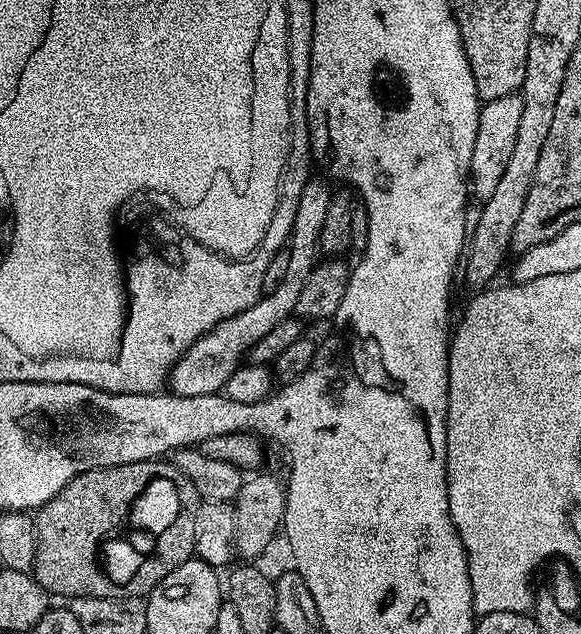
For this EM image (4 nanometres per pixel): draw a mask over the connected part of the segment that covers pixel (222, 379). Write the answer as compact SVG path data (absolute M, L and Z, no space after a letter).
M317 178L310 179L303 186L303 192L299 194L299 210L295 214L293 229L289 235L291 243L288 245L290 262L287 265L287 274L283 274L283 282L268 294L262 295L255 306L247 306L239 314L231 318L223 318L213 328L212 332L205 332L196 340L184 354L173 364L167 377L167 384L174 396L198 396L199 394L218 394L224 389L227 378L235 374L235 370L241 367L248 357L251 346L259 342L279 322L290 319L295 313L295 302L299 302L299 293L307 278L311 278L311 270L319 256L319 234L323 230L323 222L327 218L327 206L331 206L333 192L323 181Z

